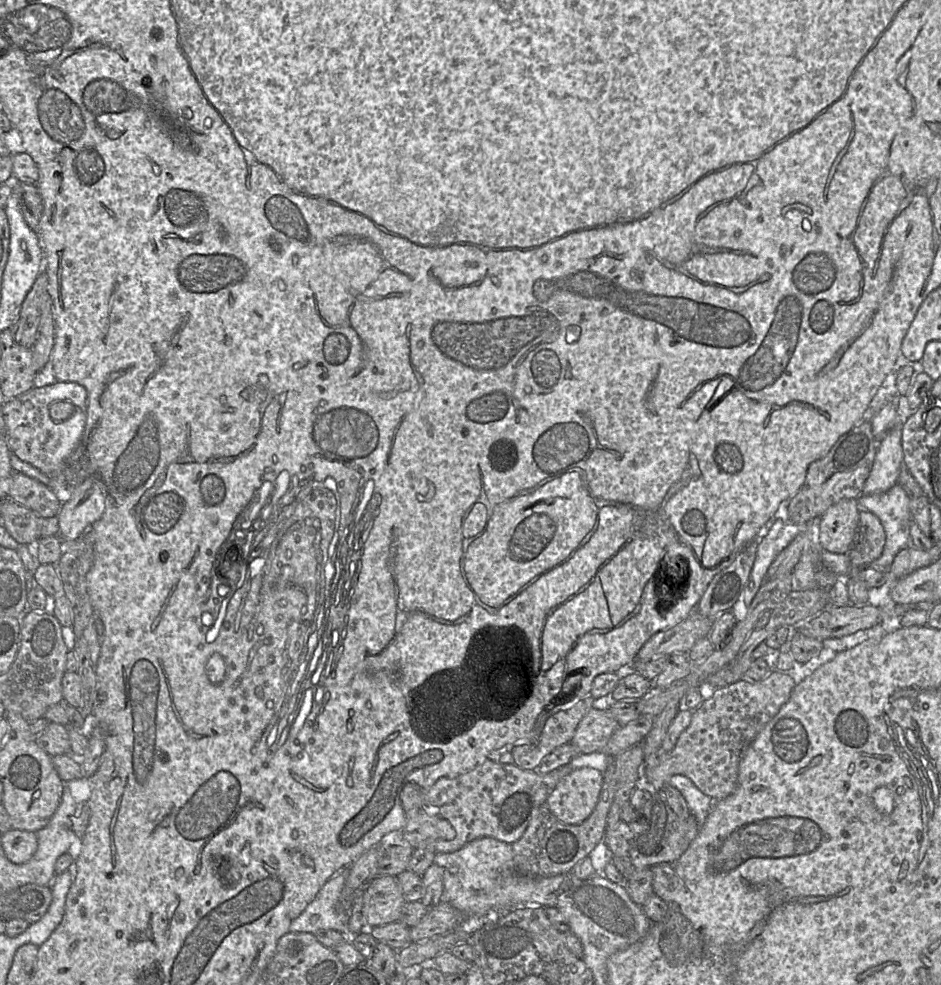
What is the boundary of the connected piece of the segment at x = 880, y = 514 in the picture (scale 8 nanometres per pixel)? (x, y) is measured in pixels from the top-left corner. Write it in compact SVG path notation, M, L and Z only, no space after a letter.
M896 484L881 494L861 494L857 502L860 511L866 510L879 518L886 534L881 556L869 567L880 572L888 572L897 553L910 545L912 521L909 508L910 497L900 484Z

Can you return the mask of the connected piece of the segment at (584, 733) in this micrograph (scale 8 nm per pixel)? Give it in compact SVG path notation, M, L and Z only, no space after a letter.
M594 700L593 708L579 722L570 743L583 754L601 751L619 726L608 711L606 700Z

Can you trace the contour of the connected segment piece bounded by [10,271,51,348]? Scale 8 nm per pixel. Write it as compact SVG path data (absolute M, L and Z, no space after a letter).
M43 271L38 274L27 294L16 323L10 327L17 344L32 348L37 338L40 316L46 302L51 302L51 296L48 291L48 276Z

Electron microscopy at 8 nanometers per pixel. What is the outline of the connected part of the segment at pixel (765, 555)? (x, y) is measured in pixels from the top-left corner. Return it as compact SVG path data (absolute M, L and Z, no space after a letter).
M777 519L767 535L758 544L756 559L754 561L749 579L743 590L743 599L749 608L755 595L766 581L766 574L775 558L798 536L799 532L805 532L805 527L798 527Z

